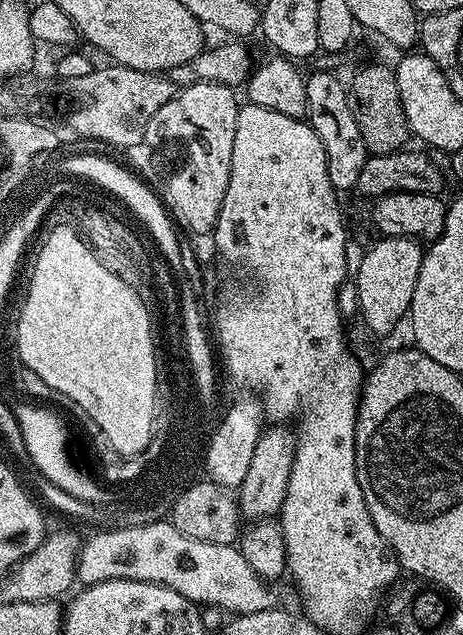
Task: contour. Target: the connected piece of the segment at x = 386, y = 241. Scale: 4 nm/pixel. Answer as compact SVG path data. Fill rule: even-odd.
M383 236L375 239L375 244L362 256L358 264L358 310L360 320L366 323L370 332L378 336L386 336L398 323L407 319L412 302L412 294L416 290L416 278L420 278L420 262L422 261L423 245L409 236Z

